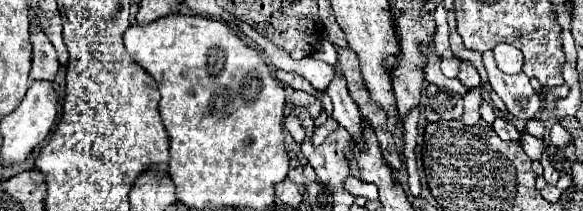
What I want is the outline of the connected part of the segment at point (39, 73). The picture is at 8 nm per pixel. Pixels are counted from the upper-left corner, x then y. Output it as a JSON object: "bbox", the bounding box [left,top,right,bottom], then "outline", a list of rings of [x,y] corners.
{"bbox":[30,18,60,80],"outline":[[[32,18],[32,30],[30,30],[30,44],[32,44],[32,70],[30,78],[32,80],[54,80],[60,64],[54,46],[50,44],[48,36],[42,32],[38,18]]]}

